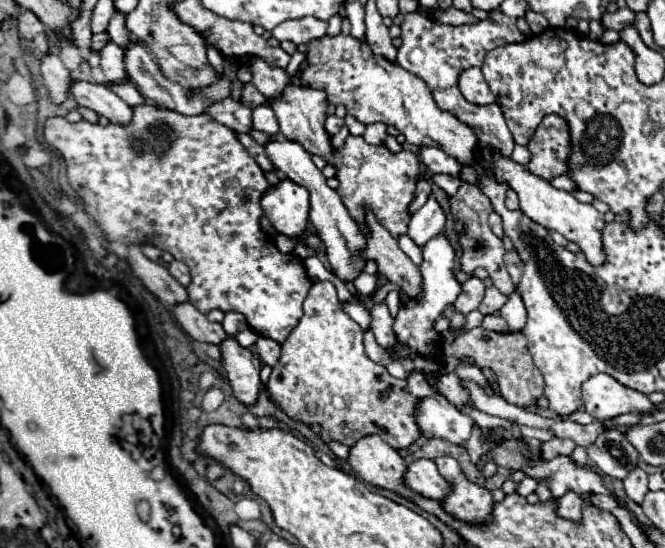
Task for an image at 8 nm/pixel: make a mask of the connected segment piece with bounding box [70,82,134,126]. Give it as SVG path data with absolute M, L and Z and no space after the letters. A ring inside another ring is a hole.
M74 82L72 84L72 96L78 100L80 106L86 106L94 110L98 116L108 118L112 124L126 126L132 118L132 108L110 88L90 82Z

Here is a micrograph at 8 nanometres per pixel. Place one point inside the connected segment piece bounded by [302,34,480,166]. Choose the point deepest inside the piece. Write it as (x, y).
(373, 90)

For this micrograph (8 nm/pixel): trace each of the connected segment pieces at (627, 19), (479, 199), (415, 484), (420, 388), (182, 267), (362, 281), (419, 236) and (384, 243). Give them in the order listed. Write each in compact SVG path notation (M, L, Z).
M618 8L614 14L606 12L606 14L600 18L600 22L602 22L602 26L604 26L604 28L624 30L626 26L630 26L630 24L632 24L632 18L634 18L634 16L636 16L636 14L634 14L630 8Z
M462 182L458 194L456 194L454 198L450 198L450 204L452 204L450 210L452 210L454 220L456 220L456 230L462 232L462 228L468 226L468 232L470 232L470 234L462 234L462 236L460 236L460 244L462 244L462 248L464 248L464 254L462 254L462 260L460 260L460 262L462 262L462 270L470 274L470 270L476 270L478 266L484 266L484 268L488 270L488 274L490 274L494 286L496 286L502 294L510 296L516 286L512 284L510 274L506 272L506 266L504 266L504 262L502 262L502 256L504 256L504 252L506 252L506 250L504 250L504 244L502 244L500 238L496 238L496 236L492 234L492 230L490 230L490 226L488 226L488 216L492 214L492 204L488 202L488 196L486 196L478 186L468 184L468 182Z
M426 458L408 464L406 484L414 492L426 498L434 498L434 500L440 500L444 498L444 494L448 494L448 482L440 478L440 472L436 470L434 460L426 460Z
M412 374L406 378L408 382L408 392L418 396L418 398L426 398L428 394L436 394L436 380L428 378L424 374Z
M172 260L170 264L168 264L168 270L170 270L170 274L182 284L182 286L188 286L190 284L190 270L188 270L188 266L184 264L184 262L178 262L178 260Z
M364 272L364 274L360 274L360 276L354 280L354 286L356 286L362 294L370 294L370 292L376 290L378 280L380 280L380 272L374 274L374 276L370 276L368 272Z
M430 194L428 202L412 214L412 220L408 224L408 236L418 244L424 246L432 236L440 234L444 230L446 216L434 194Z
M368 212L366 216L366 238L368 246L364 250L366 260L376 260L378 270L402 288L408 298L420 300L420 270L418 266L396 246L396 240L388 234L384 226L380 226L374 216Z

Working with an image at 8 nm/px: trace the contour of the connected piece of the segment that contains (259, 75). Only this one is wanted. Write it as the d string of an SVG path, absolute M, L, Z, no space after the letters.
M252 60L250 62L252 72L252 84L260 90L260 94L272 102L272 98L280 98L284 94L284 86L288 84L288 76L284 70L268 66L264 60Z

